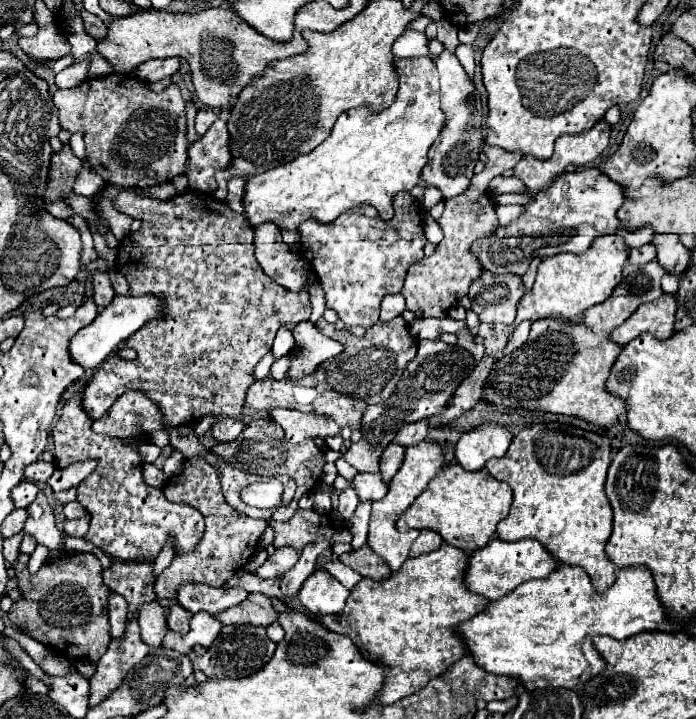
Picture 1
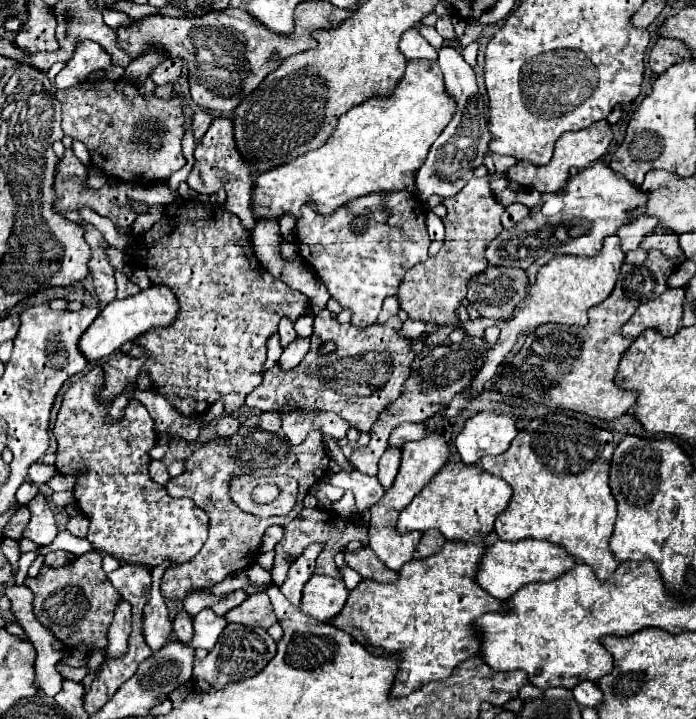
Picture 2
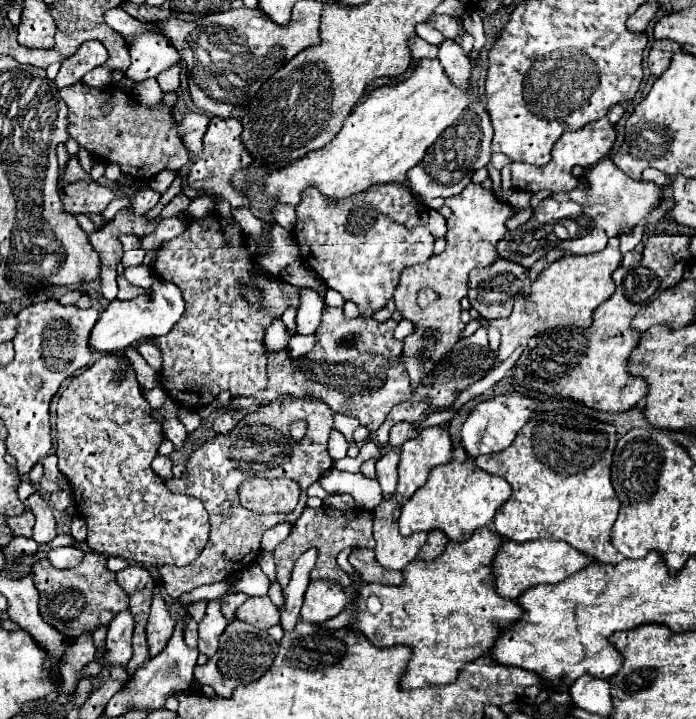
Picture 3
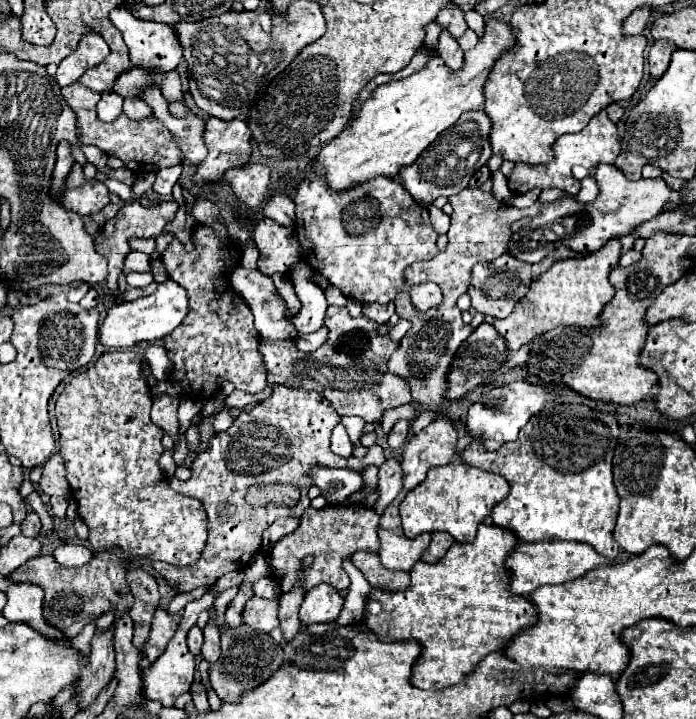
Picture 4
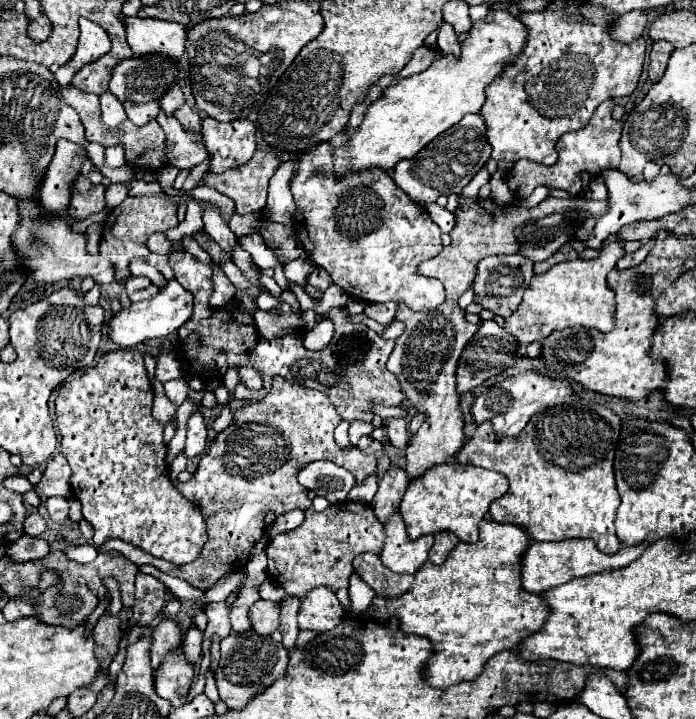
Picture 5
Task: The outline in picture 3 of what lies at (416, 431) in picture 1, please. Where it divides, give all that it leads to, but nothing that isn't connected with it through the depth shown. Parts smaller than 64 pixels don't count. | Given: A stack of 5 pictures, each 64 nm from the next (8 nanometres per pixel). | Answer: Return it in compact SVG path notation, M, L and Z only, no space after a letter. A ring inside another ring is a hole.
M398 422L392 430L390 430L390 446L394 448L400 448L406 440L410 440L412 436L418 436L416 428L408 422Z

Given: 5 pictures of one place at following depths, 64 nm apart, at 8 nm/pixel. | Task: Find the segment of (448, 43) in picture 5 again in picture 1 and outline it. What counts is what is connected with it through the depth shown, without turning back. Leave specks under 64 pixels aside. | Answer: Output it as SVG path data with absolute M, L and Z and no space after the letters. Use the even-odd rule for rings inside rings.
M444 50L436 58L436 66L440 72L440 94L442 94L442 108L446 112L446 124L440 136L436 138L436 142L430 146L428 162L422 168L420 178L424 188L438 188L444 198L452 198L464 192L474 176L474 166L484 146L484 130L482 130L484 112L482 112L482 102L476 94L476 86L454 52Z

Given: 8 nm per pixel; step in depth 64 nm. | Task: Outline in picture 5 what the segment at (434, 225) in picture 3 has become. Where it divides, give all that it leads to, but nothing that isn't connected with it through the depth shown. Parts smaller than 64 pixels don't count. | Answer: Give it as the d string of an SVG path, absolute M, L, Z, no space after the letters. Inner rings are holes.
M430 204L430 206L428 206L428 214L430 214L430 218L440 226L442 232L452 232L452 228L456 226L456 216L454 216L452 212L448 212L444 206Z

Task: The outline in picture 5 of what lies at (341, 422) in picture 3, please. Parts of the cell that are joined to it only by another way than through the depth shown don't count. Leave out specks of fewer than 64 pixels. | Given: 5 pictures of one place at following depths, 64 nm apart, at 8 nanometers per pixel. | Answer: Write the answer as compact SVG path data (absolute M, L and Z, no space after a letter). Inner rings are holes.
M350 422L348 434L350 434L350 442L352 442L352 444L358 444L360 436L372 434L372 432L374 432L374 426L372 426L372 424L366 424L366 422Z

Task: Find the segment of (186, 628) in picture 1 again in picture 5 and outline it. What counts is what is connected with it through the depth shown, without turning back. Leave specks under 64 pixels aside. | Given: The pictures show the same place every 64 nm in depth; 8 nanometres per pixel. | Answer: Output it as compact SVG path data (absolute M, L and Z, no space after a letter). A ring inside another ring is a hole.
M190 626L184 638L184 656L190 664L198 664L202 658L202 632L196 626Z

